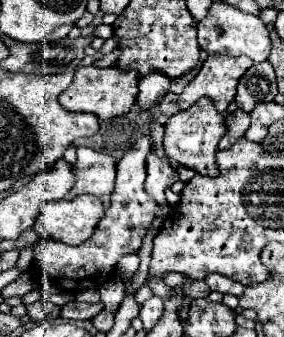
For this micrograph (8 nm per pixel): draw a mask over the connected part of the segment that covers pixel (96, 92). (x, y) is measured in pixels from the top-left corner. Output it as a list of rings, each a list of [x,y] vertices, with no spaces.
[[[79,66],[75,68],[75,80],[59,96],[59,104],[71,112],[91,112],[91,114],[97,114],[97,118],[107,120],[107,118],[129,112],[131,104],[137,98],[137,82],[139,82],[137,70],[123,70],[119,66],[109,66],[109,68],[97,68],[97,66],[81,68]]]

